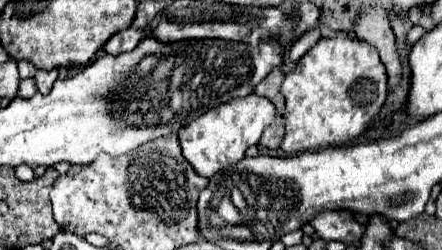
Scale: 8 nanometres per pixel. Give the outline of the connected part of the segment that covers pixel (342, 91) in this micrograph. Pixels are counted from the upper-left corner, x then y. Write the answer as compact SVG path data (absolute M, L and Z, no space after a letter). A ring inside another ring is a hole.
M338 33L336 37L322 37L296 63L296 69L290 71L282 83L282 95L286 99L286 135L282 141L282 149L286 153L302 153L322 147L340 147L362 135L386 101L386 81L386 69L374 47L346 33Z

